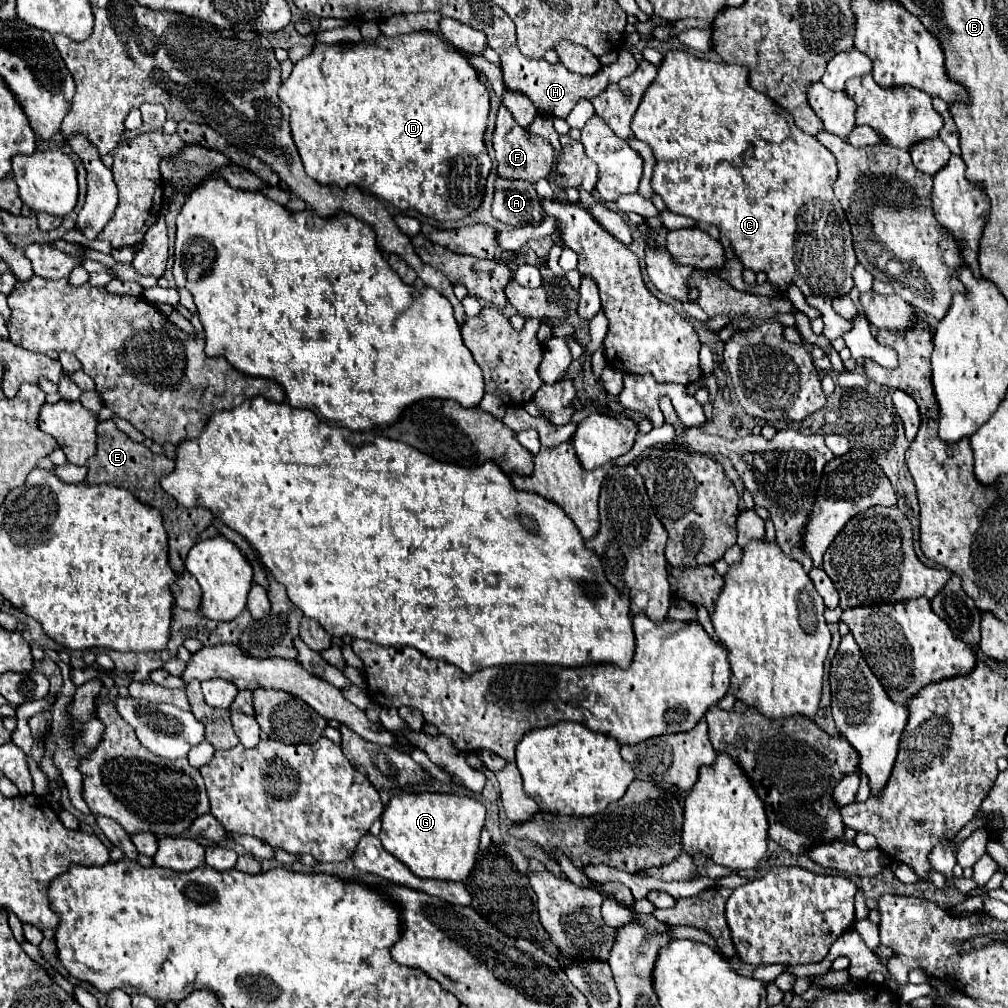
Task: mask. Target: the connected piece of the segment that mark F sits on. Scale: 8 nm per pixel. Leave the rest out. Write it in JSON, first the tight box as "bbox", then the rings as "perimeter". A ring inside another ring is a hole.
{"bbox":[493,105,555,183],"perimeter":[[[499,105],[499,111],[497,111],[497,127],[495,127],[495,135],[493,135],[493,147],[497,153],[499,177],[505,177],[505,179],[523,179],[523,181],[535,183],[541,177],[549,177],[549,173],[555,165],[553,147],[541,137],[529,139],[525,135],[525,129],[521,129],[515,123],[515,119],[509,115],[509,109],[505,105]]]}

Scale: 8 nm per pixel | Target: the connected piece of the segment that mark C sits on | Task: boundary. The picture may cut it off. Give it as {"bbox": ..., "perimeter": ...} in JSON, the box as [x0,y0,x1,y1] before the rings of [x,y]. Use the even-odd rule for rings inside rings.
{"bbox":[631,51,857,299],"perimeter":[[[669,51],[665,55],[661,67],[657,69],[655,81],[643,95],[643,101],[633,117],[633,123],[631,123],[635,137],[653,149],[653,155],[657,161],[653,179],[651,179],[651,187],[665,201],[669,211],[673,211],[677,215],[691,217],[695,221],[705,221],[705,223],[715,225],[719,229],[719,233],[731,241],[731,245],[733,245],[731,249],[733,249],[735,257],[741,261],[741,265],[755,273],[763,271],[767,275],[767,283],[777,287],[777,291],[787,293],[789,285],[795,285],[801,289],[801,293],[805,297],[809,297],[809,295],[819,295],[819,297],[827,297],[827,299],[845,297],[853,289],[853,269],[857,265],[857,257],[853,251],[853,237],[851,237],[849,221],[843,213],[841,203],[833,195],[833,183],[837,181],[837,163],[833,159],[833,153],[827,151],[813,135],[805,135],[801,129],[797,129],[793,123],[793,117],[783,107],[779,107],[773,99],[769,99],[769,95],[755,91],[747,83],[747,75],[749,75],[747,67],[713,63],[707,59],[699,59],[687,51]]]}

